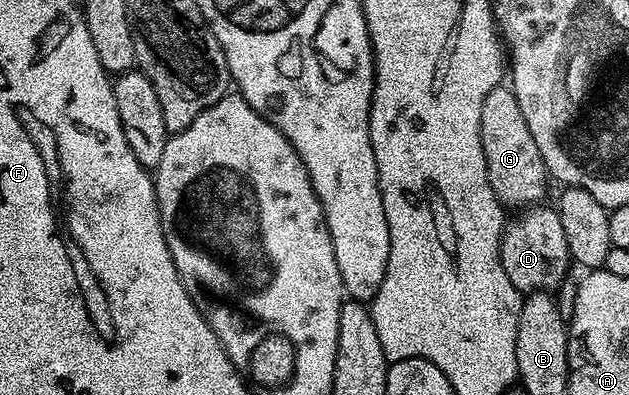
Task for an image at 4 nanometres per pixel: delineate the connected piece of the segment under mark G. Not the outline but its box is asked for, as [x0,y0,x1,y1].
[481,86,547,209]

